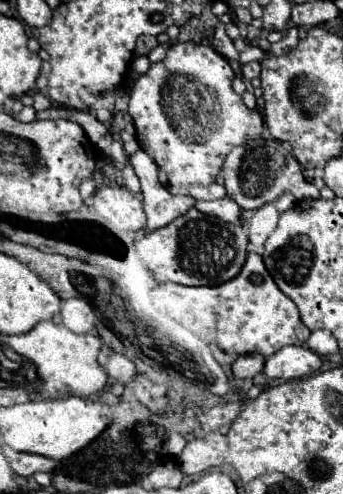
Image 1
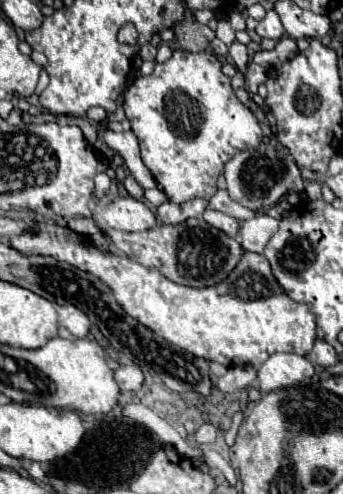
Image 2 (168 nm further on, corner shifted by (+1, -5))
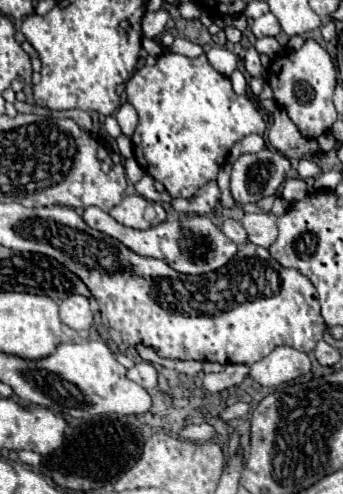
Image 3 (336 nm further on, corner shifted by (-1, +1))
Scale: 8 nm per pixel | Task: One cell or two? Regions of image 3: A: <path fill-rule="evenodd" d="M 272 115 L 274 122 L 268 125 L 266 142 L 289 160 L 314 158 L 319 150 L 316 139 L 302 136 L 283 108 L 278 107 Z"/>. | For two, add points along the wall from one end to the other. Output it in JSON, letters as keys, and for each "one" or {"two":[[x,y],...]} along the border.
{"A":"one"}

